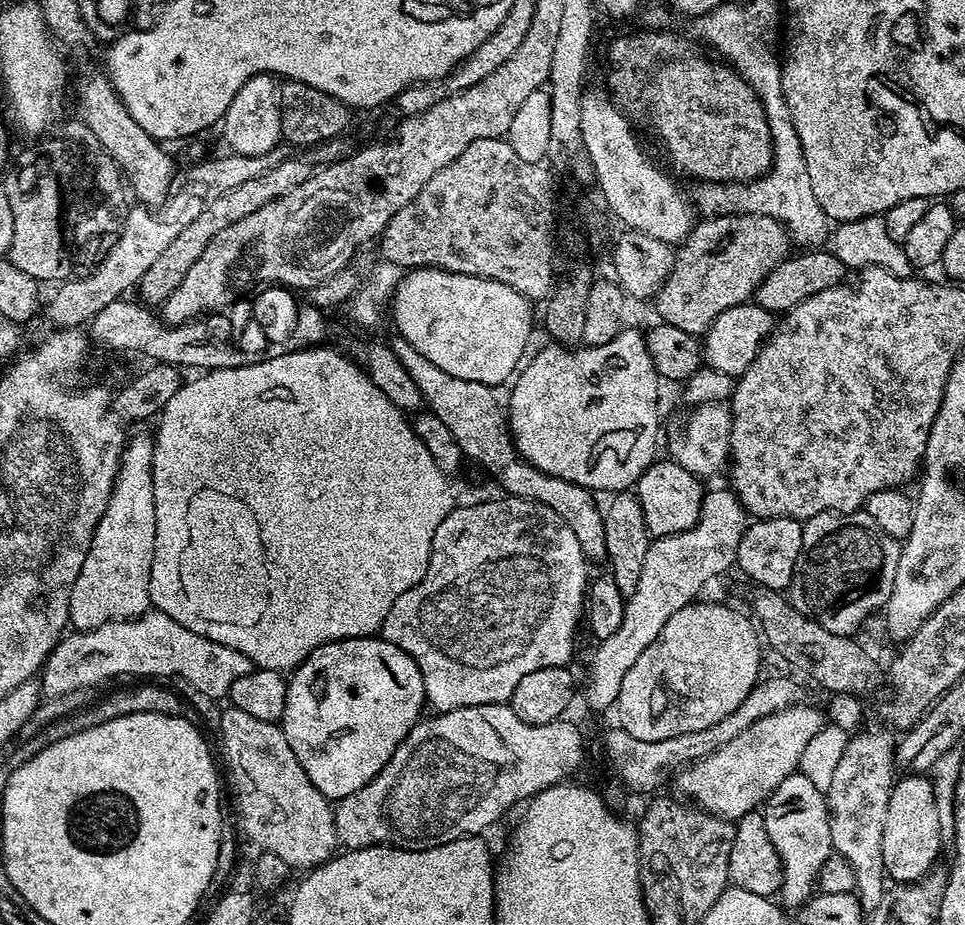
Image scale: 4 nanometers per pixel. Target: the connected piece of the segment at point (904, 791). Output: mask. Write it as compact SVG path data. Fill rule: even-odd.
M908 774L903 778L895 781L890 794L882 831L882 859L884 871L891 879L893 876L893 881L911 884L937 867L942 833L931 779L924 774Z

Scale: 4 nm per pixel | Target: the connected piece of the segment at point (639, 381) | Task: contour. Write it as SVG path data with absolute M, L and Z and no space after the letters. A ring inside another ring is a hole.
M621 327L620 333L614 338L610 338L610 342L593 348L565 346L560 343L548 342L548 345L532 361L529 359L519 369L518 375L515 377L515 380L517 379L516 385L513 386L512 393L508 396L508 402L506 400L508 428L512 434L515 449L519 452L519 457L546 475L564 479L568 483L576 483L580 487L587 488L593 494L600 494L600 492L615 494L635 489L640 476L658 456L656 453L656 435L660 432L660 384L662 385L662 377L656 373L656 367L648 353L648 341L645 333L639 332L636 328L628 327Z

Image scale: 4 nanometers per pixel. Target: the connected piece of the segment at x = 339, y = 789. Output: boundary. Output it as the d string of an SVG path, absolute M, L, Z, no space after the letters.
M379 635L355 636L318 646L295 668L288 680L282 727L290 750L306 770L306 778L329 801L338 802L362 790L383 770L412 727L420 723L423 708L424 683L414 658Z

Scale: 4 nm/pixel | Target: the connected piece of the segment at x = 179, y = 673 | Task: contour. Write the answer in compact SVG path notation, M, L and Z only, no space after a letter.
M149 610L135 620L111 620L108 624L92 628L88 632L76 630L71 634L61 639L43 666L42 692L45 697L68 696L79 688L88 688L91 684L102 683L103 680L112 680L115 676L140 676L136 678L177 676L177 681L194 686L194 690L202 690L202 694L206 694L211 700L219 701L227 697L230 686L234 686L234 682L238 682L242 674L250 674L254 667L246 654L230 646L222 646L222 642L214 642L202 634L194 634L194 630L174 622L174 618L155 610Z

